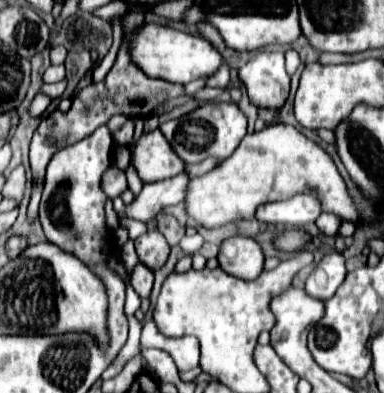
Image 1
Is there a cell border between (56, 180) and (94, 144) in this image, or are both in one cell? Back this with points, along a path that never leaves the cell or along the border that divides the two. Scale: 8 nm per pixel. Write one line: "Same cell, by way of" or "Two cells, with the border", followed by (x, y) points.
Same cell, by way of (89, 152)

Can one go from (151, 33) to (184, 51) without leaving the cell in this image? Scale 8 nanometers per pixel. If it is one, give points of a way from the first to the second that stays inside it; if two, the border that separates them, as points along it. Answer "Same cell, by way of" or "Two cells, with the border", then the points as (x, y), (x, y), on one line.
Same cell, by way of (172, 48)

